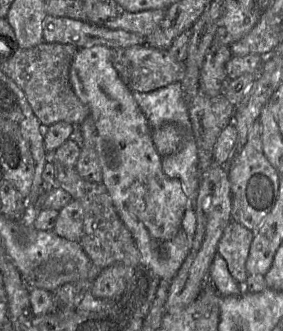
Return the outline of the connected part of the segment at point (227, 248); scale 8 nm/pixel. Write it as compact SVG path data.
M231 220L218 242L217 253L226 261L231 276L239 285L243 285L248 276L245 264L253 237L253 231Z

